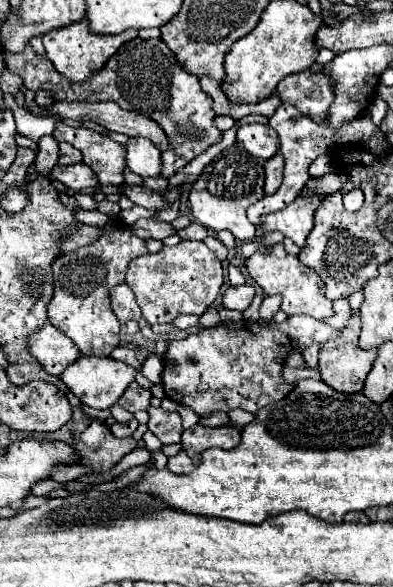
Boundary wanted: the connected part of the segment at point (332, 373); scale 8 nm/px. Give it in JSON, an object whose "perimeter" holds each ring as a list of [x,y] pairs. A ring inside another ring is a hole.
{"perimeter":[[[355,313],[349,319],[349,325],[345,329],[339,331],[337,337],[321,343],[319,347],[319,373],[321,379],[331,385],[333,389],[337,389],[339,393],[361,393],[363,391],[363,383],[367,373],[373,367],[373,361],[377,357],[377,349],[361,349],[359,347],[359,313]]]}

